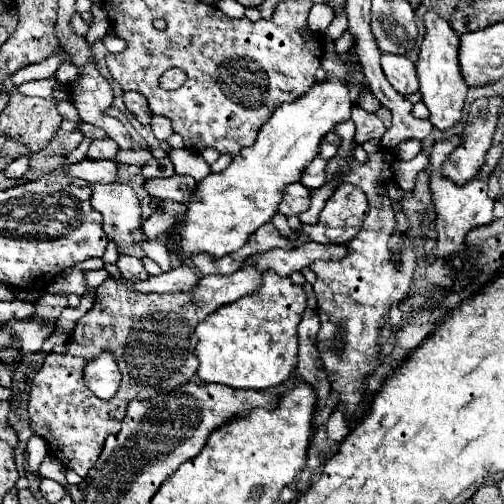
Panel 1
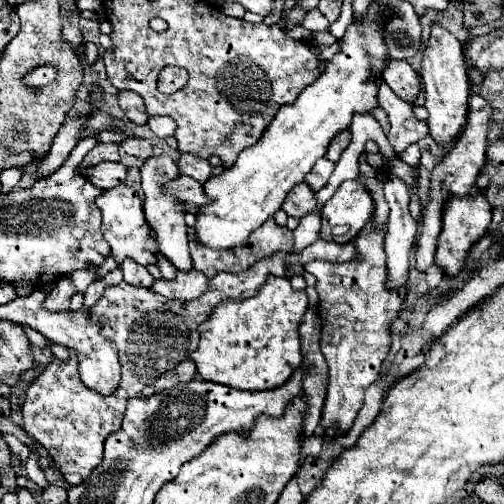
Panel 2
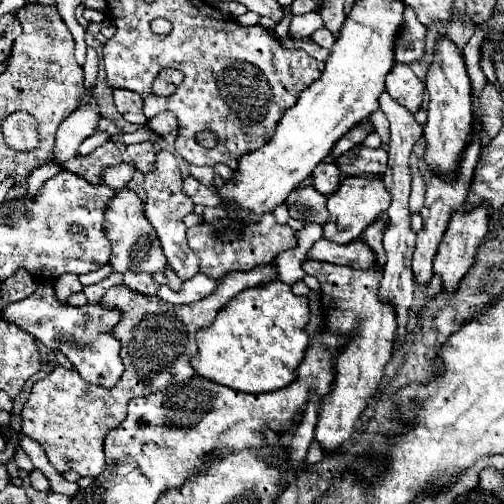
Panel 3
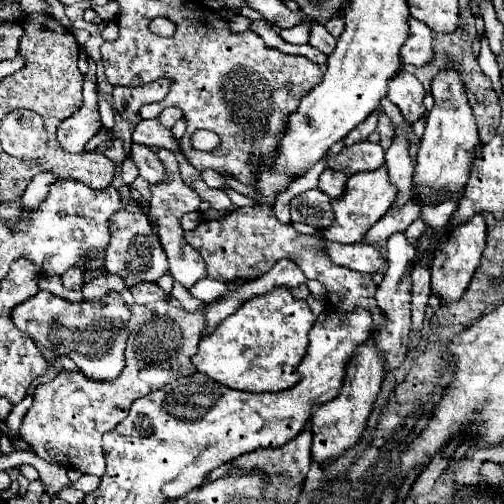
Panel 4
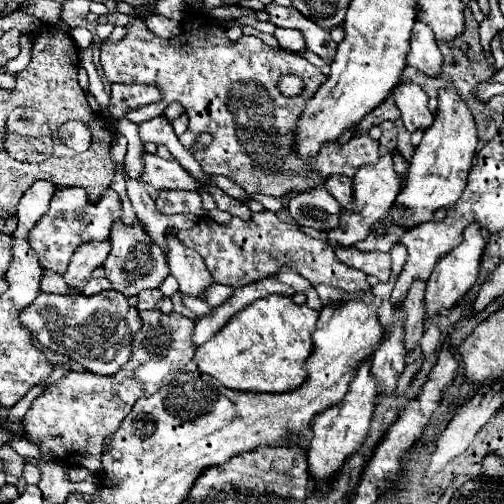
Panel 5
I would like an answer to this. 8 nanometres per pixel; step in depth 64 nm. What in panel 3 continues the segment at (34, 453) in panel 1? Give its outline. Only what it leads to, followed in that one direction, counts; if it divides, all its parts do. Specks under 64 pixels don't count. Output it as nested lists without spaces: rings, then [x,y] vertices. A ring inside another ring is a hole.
[[[34,470],[32,474],[30,474],[30,484],[32,484],[32,488],[34,490],[50,490],[50,484],[48,484],[48,478],[40,472],[40,470]]]

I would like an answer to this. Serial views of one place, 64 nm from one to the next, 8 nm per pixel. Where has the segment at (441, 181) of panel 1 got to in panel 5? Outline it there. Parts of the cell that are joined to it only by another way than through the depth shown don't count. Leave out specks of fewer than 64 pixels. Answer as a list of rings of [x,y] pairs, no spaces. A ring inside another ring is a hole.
[[[474,224],[474,226],[466,228],[464,242],[438,260],[438,264],[436,264],[430,280],[426,284],[426,318],[432,318],[432,316],[440,314],[440,310],[454,306],[460,298],[466,296],[466,292],[474,286],[474,282],[478,278],[478,270],[480,270],[484,246],[486,246],[484,234]]]

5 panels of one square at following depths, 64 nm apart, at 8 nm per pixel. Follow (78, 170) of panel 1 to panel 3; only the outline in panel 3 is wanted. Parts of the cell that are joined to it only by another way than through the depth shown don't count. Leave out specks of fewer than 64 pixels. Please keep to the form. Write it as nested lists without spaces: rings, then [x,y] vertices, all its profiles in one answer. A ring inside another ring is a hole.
[[[122,162],[122,164],[114,166],[114,168],[104,170],[104,184],[110,186],[110,188],[120,190],[120,188],[124,188],[132,180],[132,174],[134,174],[134,166]]]

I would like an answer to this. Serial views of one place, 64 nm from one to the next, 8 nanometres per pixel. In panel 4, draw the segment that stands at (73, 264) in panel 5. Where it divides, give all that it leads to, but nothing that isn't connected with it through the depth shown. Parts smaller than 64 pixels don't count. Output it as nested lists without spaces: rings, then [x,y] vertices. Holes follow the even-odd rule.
[[[70,268],[62,276],[62,284],[70,290],[80,290],[82,284],[84,284],[84,274],[86,274],[86,268]]]

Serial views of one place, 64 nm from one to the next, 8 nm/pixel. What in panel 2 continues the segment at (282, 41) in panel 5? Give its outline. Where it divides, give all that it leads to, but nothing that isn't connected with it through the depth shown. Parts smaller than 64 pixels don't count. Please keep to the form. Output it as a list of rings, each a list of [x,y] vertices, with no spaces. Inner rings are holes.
[[[314,8],[314,10],[310,10],[306,16],[304,16],[304,20],[300,22],[300,26],[304,26],[306,30],[310,30],[310,32],[324,32],[324,30],[328,30],[328,20],[320,14],[320,10],[318,8]]]

